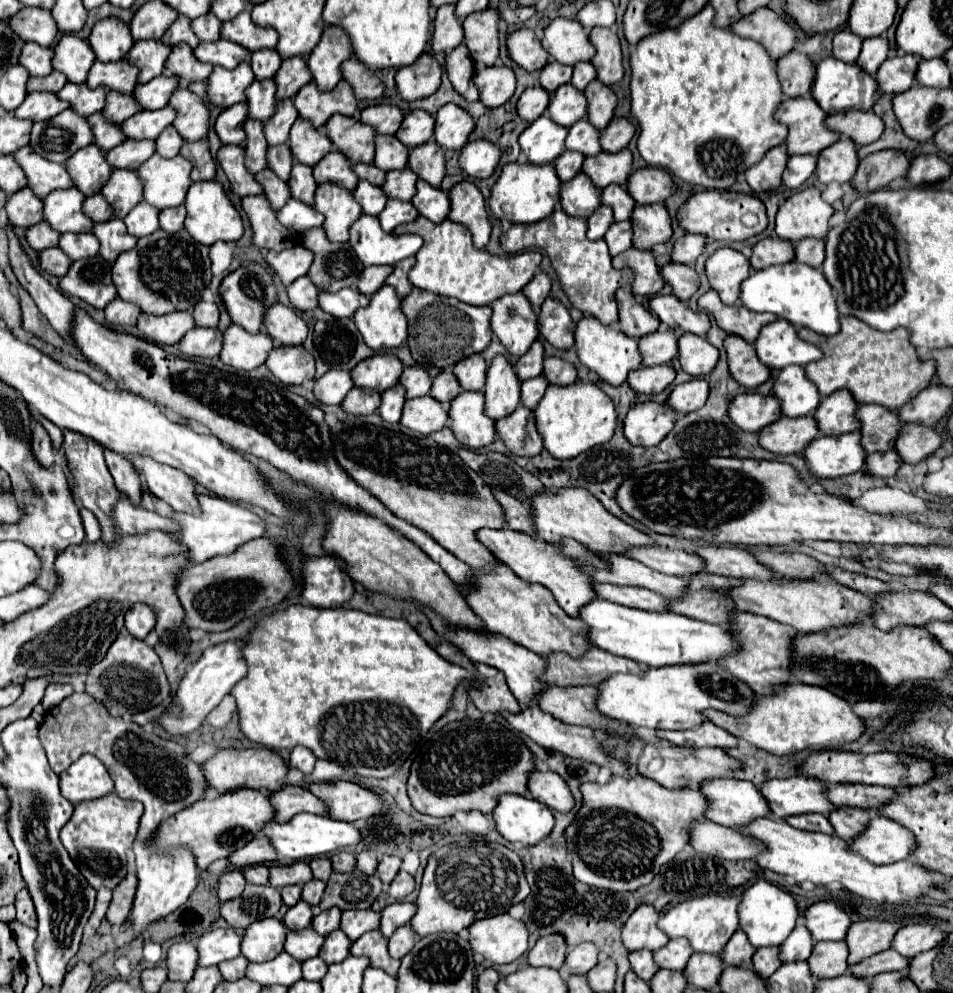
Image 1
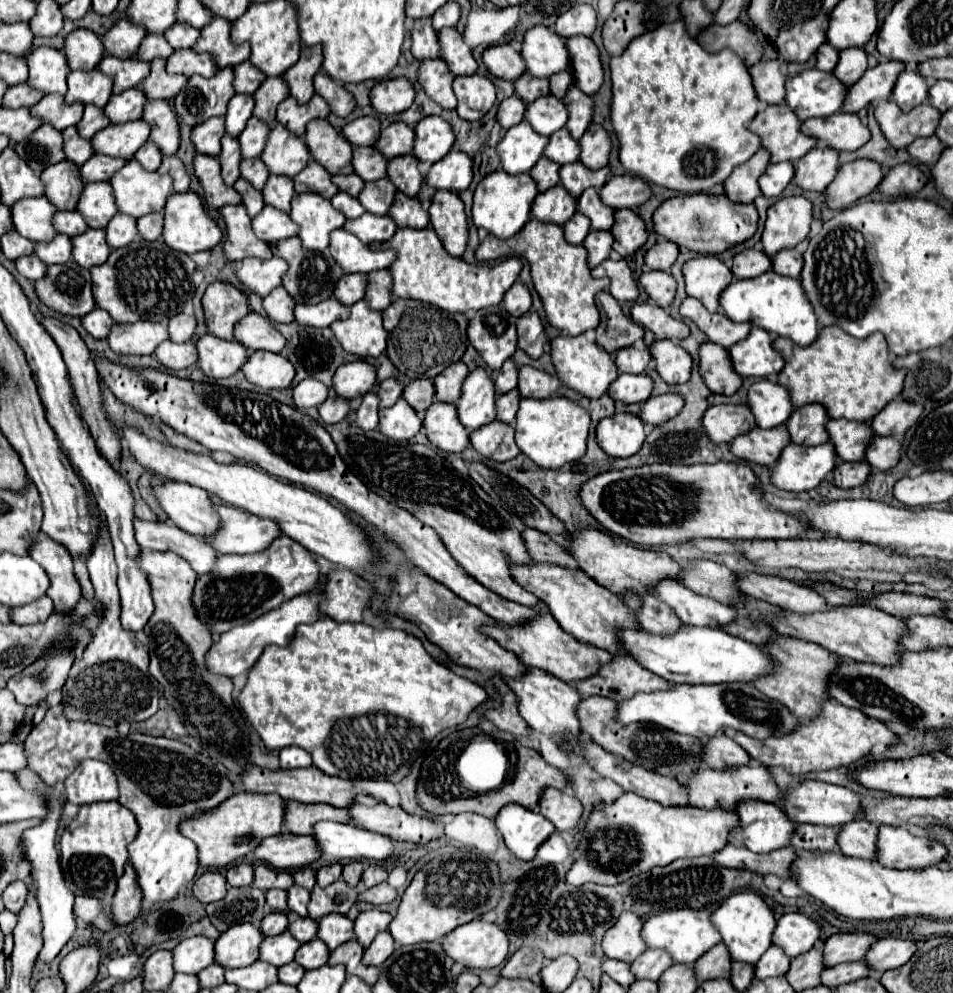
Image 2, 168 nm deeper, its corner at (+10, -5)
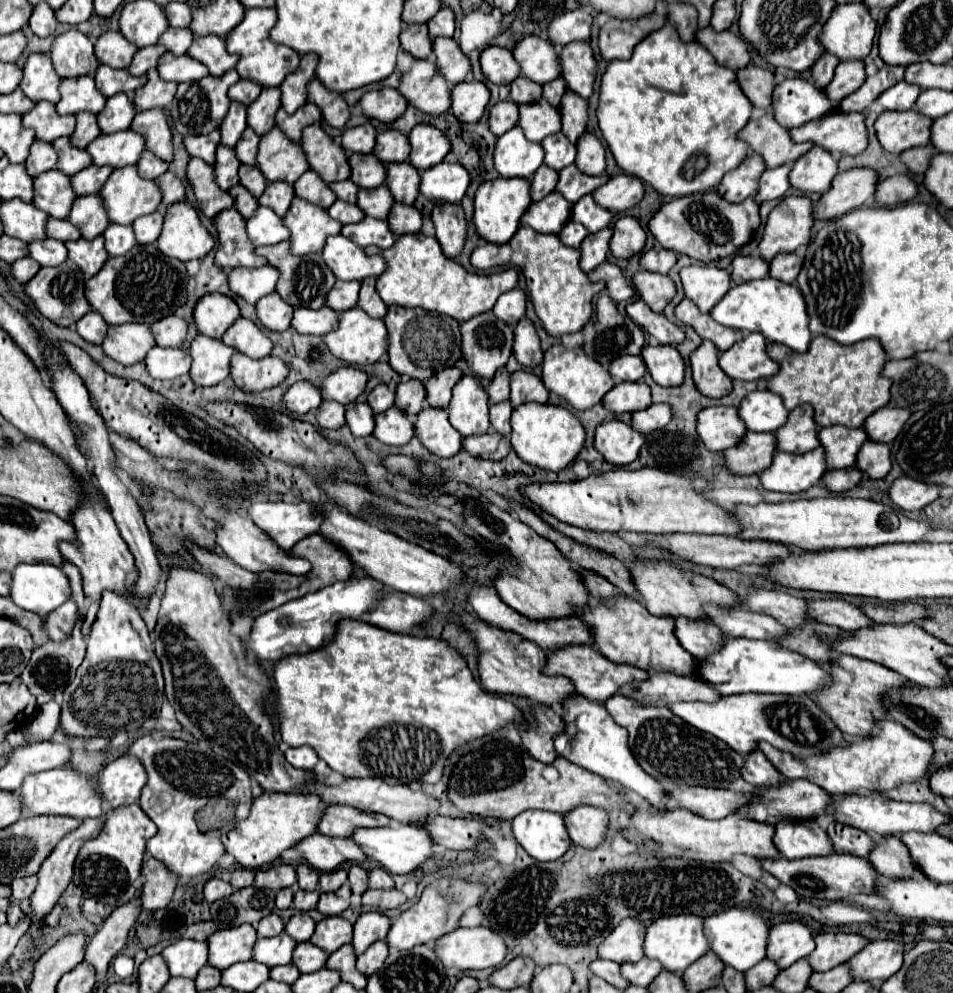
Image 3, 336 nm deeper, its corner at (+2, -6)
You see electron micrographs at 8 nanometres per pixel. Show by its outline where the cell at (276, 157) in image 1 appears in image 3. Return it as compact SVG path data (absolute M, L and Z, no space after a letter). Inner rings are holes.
M243 164L243 166L239 168L239 178L241 178L241 184L243 184L253 196L257 196L257 198L263 194L263 190L265 190L265 186L267 186L267 180L265 180L263 172L261 172L257 166L247 166L247 164Z

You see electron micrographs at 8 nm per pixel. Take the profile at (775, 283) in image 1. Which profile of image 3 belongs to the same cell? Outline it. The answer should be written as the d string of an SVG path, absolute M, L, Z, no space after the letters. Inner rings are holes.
M771 276L733 286L725 294L725 298L721 298L721 302L717 302L717 306L711 310L711 316L713 320L729 328L739 328L743 332L761 332L767 336L767 340L785 344L795 352L805 352L813 340L801 290L795 284L785 284Z

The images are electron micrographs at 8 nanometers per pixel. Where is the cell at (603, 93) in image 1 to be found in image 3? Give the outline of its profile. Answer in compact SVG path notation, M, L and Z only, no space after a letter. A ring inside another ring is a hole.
M567 90L565 98L561 100L561 118L563 118L563 134L569 138L569 142L577 142L579 136L587 128L589 120L589 104L585 98L581 98L577 92Z

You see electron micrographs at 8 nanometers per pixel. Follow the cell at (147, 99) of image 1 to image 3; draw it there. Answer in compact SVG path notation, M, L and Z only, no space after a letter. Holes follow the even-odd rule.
M115 94L111 98L107 98L107 106L105 110L101 110L101 114L97 114L99 126L103 134L111 134L111 132L119 132L119 130L127 130L135 118L137 110L133 100L127 94Z

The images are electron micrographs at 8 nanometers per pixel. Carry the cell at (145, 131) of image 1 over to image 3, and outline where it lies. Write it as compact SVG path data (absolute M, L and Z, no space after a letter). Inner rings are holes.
M131 128L113 132L113 134L101 134L97 140L93 140L87 146L87 152L93 158L93 164L97 166L107 164L113 168L137 164L143 150L145 150L143 134L137 134Z

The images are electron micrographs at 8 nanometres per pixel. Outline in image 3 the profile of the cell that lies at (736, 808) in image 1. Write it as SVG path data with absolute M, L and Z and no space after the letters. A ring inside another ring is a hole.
M781 820L775 824L773 842L785 858L807 858L825 856L833 852L833 846L817 826L815 820Z

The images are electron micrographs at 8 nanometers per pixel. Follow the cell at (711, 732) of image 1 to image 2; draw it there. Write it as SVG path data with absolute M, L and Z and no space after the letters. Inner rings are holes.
M717 735L705 743L703 767L711 769L733 769L749 763L749 753L727 735Z

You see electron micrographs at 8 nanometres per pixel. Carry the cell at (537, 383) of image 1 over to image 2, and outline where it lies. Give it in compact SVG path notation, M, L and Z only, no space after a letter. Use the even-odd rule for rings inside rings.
M517 389L499 395L499 397L497 397L497 419L503 421L503 423L513 425L515 413L517 413L517 409L519 409L519 399L521 399L521 397L519 397Z

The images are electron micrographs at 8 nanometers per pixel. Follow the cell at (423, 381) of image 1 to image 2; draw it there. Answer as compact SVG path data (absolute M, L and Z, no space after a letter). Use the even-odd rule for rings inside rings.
M385 379L377 385L377 397L379 397L379 407L391 407L403 393L403 385L397 383L395 379Z

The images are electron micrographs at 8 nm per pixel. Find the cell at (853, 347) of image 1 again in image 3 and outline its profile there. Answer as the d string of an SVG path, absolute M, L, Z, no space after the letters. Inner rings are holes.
M817 336L805 354L797 354L787 346L773 342L767 344L767 354L781 366L781 370L769 380L767 388L783 398L787 410L797 408L803 402L811 404L819 426L843 424L849 428L861 428L873 412L887 406L891 400L891 380L881 376L887 354L877 338L845 346L827 336Z

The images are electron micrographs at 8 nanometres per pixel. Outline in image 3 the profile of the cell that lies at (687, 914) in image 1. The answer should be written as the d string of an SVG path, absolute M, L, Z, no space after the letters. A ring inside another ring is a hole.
M673 914L657 918L649 928L643 944L645 956L657 958L665 970L683 974L695 960L699 960L703 954L709 952L709 938L703 930L703 918L695 914Z

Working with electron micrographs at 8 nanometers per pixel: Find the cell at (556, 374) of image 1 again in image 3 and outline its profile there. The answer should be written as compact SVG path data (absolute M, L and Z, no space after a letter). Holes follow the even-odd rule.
M521 370L511 374L511 404L513 408L525 402L545 404L549 400L549 390L543 386L543 380L531 370Z

